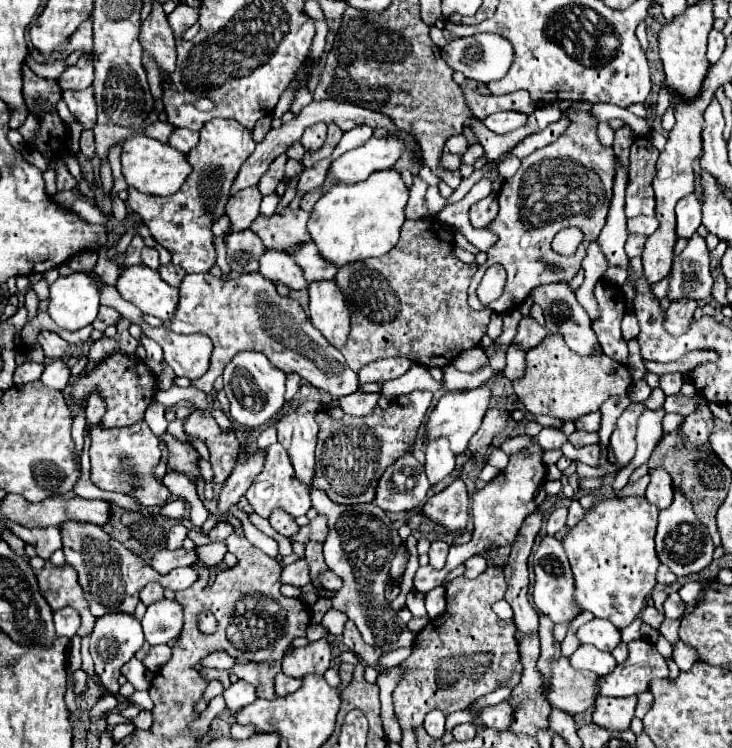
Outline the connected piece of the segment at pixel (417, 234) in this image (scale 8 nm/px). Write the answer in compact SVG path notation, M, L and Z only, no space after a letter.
M406 220L400 232L398 244L380 258L368 258L366 262L346 264L336 274L336 286L342 290L346 306L350 310L352 330L350 340L342 348L346 364L358 372L364 364L370 364L380 358L404 356L422 366L448 366L460 352L470 350L480 344L486 334L492 310L476 312L466 302L466 290L472 276L476 274L478 264L464 264L454 256L454 236L450 228L438 220L412 222Z

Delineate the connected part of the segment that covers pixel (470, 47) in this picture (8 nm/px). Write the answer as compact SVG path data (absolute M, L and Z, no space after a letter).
M482 32L482 34L476 34L476 36L456 38L456 40L448 42L442 48L442 56L444 56L446 64L452 70L462 72L466 78L472 78L476 82L490 84L490 82L502 80L508 74L508 70L510 70L510 66L514 62L514 48L512 48L512 44L504 36Z

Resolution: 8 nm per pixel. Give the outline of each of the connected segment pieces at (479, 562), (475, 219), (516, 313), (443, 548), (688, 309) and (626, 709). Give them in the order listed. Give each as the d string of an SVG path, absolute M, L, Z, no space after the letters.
M476 554L472 556L468 562L466 562L466 572L464 576L466 578L476 578L478 574L482 574L482 570L486 570L486 558L482 554Z
M494 194L478 200L476 204L472 204L470 208L470 222L474 228L484 228L486 224L490 224L498 214L498 200Z
M518 308L502 314L503 333L494 341L494 343L484 350L486 356L490 357L501 345L511 344L517 334L517 327L522 319L522 315Z
M436 538L434 542L432 542L432 546L430 546L430 552L428 552L428 556L430 556L430 566L432 568L444 568L444 564L446 564L446 556L448 556L448 548L450 548L450 544L446 542L446 540L442 540L442 538Z
M688 298L674 300L666 310L666 322L664 322L666 330L674 336L684 332L684 328L688 328L688 320L692 320L696 306L698 306L696 300L688 300Z
M598 696L594 704L592 722L606 730L624 732L630 728L630 722L634 718L634 708L636 708L636 696L628 696L628 698Z

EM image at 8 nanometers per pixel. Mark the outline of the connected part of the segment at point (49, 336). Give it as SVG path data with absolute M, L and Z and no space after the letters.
M42 330L40 332L38 342L42 344L46 358L50 358L50 360L64 358L66 352L68 352L68 348L70 348L70 344L62 336L58 336L56 332L48 332L48 330Z

